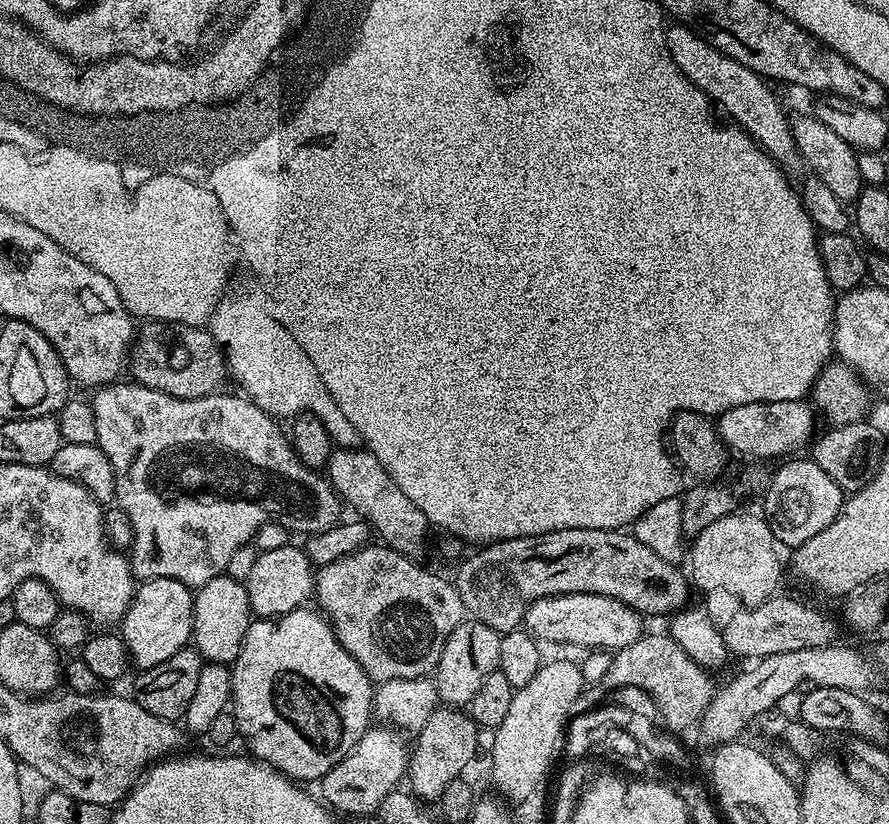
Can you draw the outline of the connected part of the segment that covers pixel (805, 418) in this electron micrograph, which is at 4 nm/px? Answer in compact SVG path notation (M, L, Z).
M807 399L746 402L742 406L727 408L720 413L718 431L721 440L729 449L737 448L738 451L745 452L748 456L757 456L760 460L768 460L771 456L788 458L799 453L796 451L804 443L807 445L813 439L814 433L817 431L815 415L817 416L817 413Z

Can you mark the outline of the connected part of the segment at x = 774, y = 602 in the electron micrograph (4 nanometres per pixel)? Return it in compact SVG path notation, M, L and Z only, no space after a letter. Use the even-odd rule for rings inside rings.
M777 594L766 602L749 608L737 607L737 612L722 624L724 641L733 657L749 656L749 661L765 660L770 654L786 654L790 650L810 650L814 646L833 643L836 624L824 612L795 600L792 596Z

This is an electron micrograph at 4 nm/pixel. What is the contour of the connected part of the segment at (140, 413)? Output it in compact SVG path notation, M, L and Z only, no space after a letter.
M135 382L124 383L95 389L90 403L98 426L96 443L110 458L114 470L115 503L134 526L130 563L137 577L174 578L187 588L201 588L210 578L227 573L230 554L249 543L267 520L282 515L284 508L299 500L304 500L305 533L325 532L341 523L342 500L336 489L297 456L285 429L283 432L276 425L275 415L253 404L247 395L213 394L180 400Z

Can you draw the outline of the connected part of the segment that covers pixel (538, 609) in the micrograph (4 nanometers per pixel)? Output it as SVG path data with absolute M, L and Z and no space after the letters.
M575 592L573 595L546 596L528 606L524 626L539 641L562 642L585 648L617 652L633 645L644 634L643 615L612 596Z

